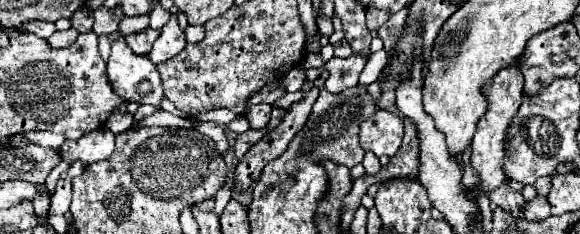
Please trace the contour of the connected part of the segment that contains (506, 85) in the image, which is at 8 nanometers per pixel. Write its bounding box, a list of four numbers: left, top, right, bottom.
[470,56,524,198]

